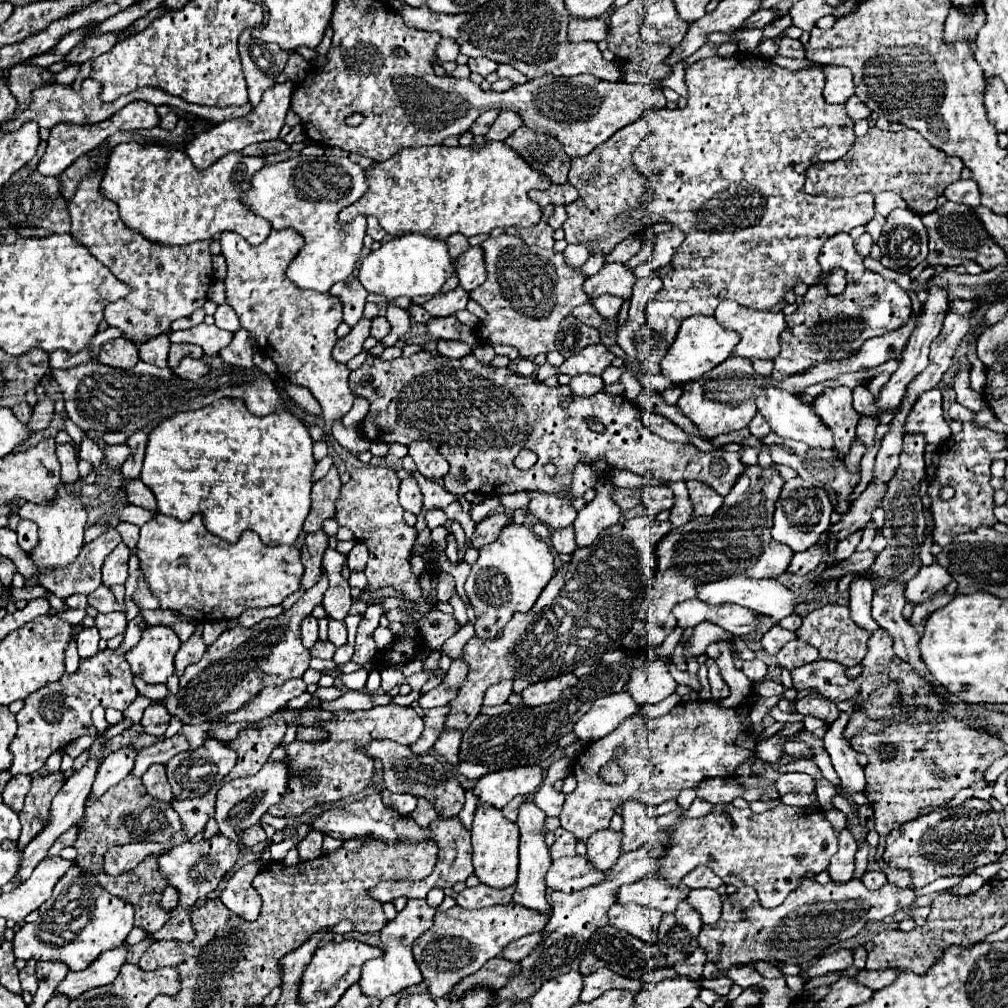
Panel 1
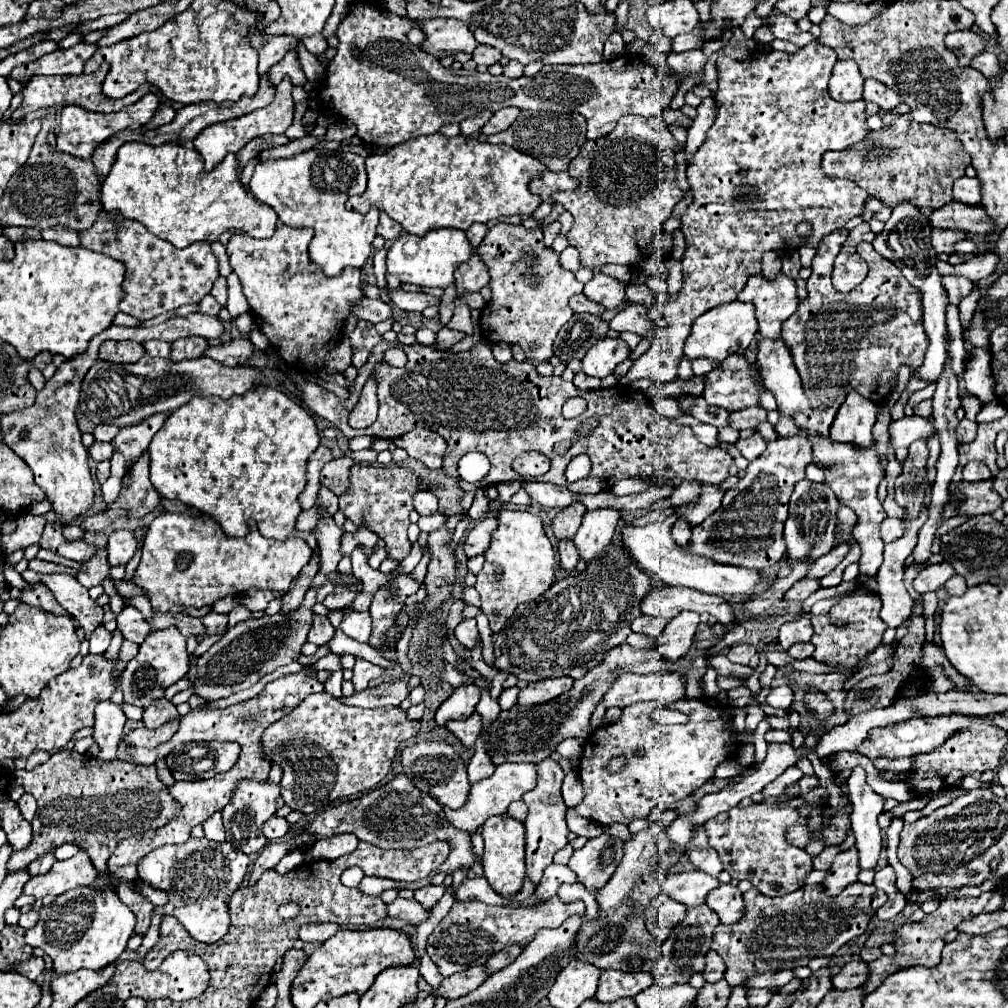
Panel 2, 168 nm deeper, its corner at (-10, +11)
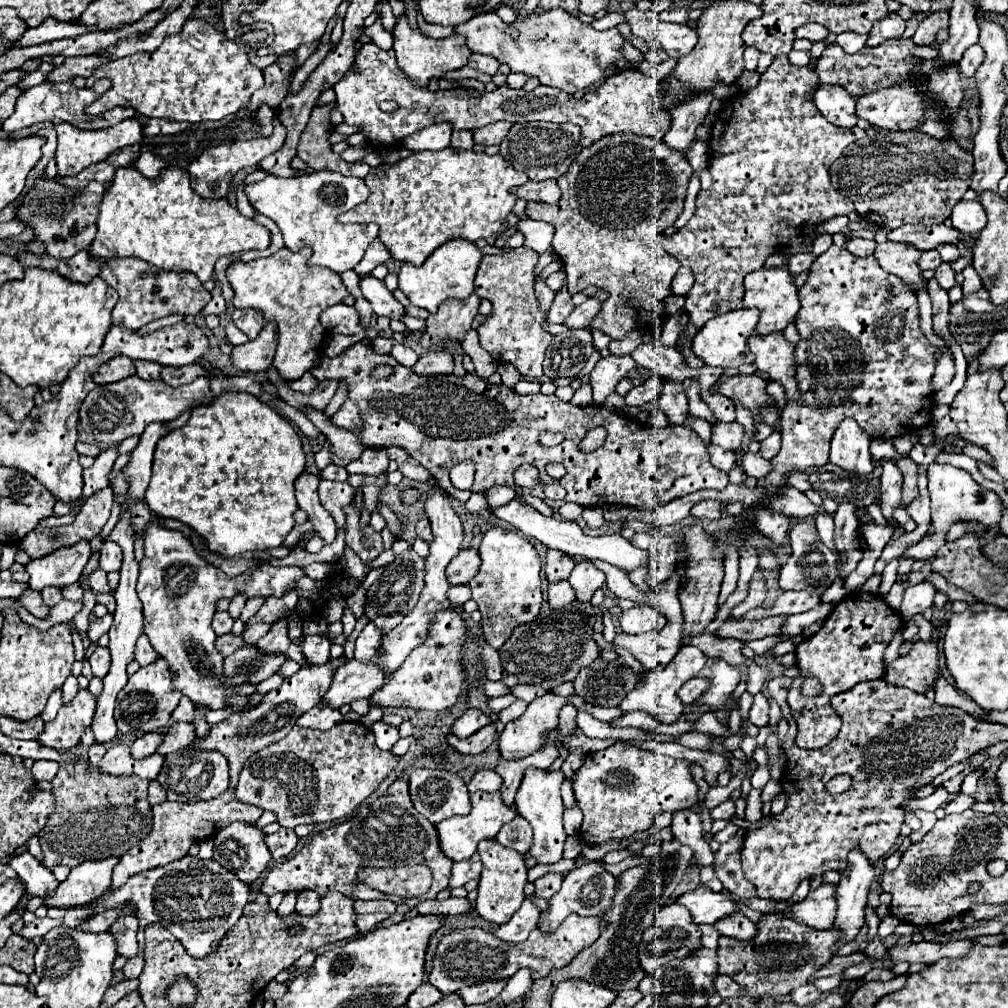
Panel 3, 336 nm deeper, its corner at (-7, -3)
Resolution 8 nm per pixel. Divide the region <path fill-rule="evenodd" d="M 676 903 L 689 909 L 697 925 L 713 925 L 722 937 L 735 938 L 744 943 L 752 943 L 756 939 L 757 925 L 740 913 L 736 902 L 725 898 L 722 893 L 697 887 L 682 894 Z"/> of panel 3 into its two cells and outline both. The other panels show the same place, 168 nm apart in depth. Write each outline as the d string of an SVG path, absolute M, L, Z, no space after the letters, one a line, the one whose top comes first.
M707 887L685 892L676 899L676 903L689 909L697 925L720 923L720 920L740 913L739 906L731 898L725 898L722 893L713 892Z
M743 913L728 916L728 919L712 925L722 934L722 937L735 938L744 943L752 943L758 933L757 925Z

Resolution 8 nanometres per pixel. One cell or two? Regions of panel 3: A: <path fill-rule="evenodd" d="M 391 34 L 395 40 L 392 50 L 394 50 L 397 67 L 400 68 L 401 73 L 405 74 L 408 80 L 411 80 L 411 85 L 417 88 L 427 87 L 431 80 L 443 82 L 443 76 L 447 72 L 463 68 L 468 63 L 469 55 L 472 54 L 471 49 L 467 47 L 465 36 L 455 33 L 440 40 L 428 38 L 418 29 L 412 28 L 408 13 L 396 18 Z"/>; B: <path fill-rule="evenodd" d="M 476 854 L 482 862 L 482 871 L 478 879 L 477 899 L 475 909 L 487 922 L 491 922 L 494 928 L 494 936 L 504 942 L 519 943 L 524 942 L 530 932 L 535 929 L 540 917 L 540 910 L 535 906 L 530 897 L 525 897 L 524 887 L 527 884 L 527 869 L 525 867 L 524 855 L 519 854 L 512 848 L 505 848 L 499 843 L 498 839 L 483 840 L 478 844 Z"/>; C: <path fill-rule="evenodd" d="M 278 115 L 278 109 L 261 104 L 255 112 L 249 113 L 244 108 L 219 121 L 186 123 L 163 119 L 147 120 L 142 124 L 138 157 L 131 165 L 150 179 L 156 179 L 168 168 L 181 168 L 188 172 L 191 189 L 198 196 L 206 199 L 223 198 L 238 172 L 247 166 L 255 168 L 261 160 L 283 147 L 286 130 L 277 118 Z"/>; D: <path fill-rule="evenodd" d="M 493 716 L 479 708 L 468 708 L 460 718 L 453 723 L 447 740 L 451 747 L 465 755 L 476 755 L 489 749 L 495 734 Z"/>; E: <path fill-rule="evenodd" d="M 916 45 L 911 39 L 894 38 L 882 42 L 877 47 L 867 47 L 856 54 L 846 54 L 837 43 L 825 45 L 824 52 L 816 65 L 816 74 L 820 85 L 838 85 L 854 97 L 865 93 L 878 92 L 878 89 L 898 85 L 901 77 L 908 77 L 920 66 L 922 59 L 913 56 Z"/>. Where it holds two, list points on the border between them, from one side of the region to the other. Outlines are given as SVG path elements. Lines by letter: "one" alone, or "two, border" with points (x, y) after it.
A: one
B: two, border (526, 897), (505, 923), (495, 927)
C: two, border (277, 118), (268, 136), (212, 145), (186, 169)
D: two, border (493, 722), (487, 723), (464, 738), (458, 737), (452, 732), (450, 733)
E: one

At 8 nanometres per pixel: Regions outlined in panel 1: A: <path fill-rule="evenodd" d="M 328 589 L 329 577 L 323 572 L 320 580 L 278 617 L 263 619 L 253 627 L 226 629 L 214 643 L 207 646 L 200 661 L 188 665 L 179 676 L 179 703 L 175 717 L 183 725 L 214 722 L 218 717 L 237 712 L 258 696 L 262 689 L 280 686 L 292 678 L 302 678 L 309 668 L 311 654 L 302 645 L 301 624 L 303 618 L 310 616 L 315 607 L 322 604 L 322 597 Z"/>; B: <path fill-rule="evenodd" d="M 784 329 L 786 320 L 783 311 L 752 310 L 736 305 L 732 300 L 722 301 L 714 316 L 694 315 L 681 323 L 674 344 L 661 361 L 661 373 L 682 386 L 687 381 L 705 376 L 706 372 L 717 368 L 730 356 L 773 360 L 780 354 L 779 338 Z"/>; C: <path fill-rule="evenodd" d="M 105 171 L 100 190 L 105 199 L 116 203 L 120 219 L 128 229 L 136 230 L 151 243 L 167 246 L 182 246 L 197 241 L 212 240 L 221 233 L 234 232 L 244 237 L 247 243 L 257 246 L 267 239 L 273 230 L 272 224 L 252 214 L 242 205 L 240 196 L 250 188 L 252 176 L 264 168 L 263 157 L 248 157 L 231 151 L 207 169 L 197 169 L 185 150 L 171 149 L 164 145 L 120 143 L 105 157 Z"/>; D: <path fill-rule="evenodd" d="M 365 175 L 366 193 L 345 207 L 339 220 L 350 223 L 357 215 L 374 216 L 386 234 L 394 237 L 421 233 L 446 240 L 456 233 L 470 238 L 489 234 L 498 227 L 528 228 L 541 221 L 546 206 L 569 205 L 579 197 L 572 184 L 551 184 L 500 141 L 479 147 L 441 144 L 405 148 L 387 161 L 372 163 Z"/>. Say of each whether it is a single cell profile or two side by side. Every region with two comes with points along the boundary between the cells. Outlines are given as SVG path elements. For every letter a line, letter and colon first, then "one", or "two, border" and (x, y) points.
A: one
B: two, border (713, 317), (723, 327), (732, 328), (738, 334), (740, 338), (731, 351), (732, 355)
C: one
D: two, border (551, 184), (546, 188), (532, 189), (528, 193), (542, 208)

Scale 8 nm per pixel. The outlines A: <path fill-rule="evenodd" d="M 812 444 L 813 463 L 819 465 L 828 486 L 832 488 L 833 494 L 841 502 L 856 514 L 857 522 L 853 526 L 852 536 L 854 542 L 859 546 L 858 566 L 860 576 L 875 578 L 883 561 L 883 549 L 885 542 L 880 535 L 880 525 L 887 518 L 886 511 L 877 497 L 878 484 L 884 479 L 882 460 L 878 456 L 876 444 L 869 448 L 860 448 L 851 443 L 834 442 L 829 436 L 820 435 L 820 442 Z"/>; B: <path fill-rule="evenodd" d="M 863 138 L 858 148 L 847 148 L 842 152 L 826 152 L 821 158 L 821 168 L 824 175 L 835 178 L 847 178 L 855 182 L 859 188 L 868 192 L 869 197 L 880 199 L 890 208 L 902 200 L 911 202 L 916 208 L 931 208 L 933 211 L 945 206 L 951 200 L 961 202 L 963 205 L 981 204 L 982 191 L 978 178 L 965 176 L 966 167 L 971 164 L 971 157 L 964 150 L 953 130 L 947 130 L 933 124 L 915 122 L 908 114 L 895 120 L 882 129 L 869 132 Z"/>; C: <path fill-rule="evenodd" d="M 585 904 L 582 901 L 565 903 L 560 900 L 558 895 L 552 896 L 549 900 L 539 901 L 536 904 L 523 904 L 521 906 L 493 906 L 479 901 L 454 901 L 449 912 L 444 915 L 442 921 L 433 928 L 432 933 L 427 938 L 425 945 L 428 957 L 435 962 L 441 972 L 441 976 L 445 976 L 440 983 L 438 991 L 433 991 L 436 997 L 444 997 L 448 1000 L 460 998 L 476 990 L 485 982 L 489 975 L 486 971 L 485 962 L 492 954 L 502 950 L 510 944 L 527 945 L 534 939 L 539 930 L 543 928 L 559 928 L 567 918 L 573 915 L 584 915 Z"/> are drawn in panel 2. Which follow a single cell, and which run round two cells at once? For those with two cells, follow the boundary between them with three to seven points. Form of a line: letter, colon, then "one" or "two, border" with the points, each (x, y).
A: one
B: two, border (964, 175), (958, 177), (952, 184), (953, 199)
C: two, border (484, 965), (472, 965), (445, 977)

